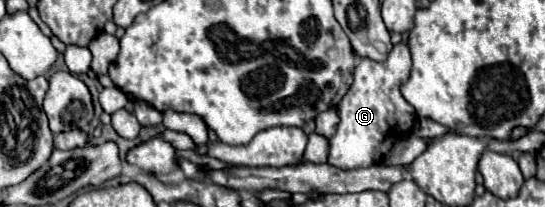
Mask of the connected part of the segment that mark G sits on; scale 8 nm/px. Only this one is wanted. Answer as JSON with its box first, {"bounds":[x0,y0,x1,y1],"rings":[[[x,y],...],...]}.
{"bounds":[327,43,417,169],"rings":[[[399,43],[391,49],[385,61],[361,59],[355,67],[355,81],[349,93],[339,105],[339,125],[337,133],[329,139],[327,163],[337,169],[357,169],[379,163],[391,147],[411,135],[411,129],[417,121],[415,109],[401,95],[401,85],[409,79],[411,71],[411,53],[407,43]]]}

